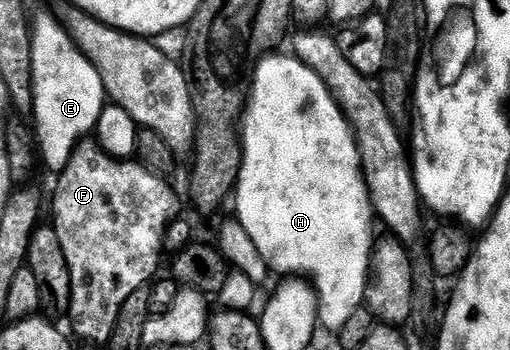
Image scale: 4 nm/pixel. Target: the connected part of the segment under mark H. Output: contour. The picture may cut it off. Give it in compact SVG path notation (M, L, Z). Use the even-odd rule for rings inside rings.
M277 55L266 56L253 70L253 83L249 89L249 98L243 113L243 123L239 128L243 155L241 157L241 173L237 175L235 185L235 197L237 196L235 219L247 232L247 237L251 238L269 270L274 273L277 271L285 272L281 274L296 274L298 277L308 278L311 281L313 290L317 294L317 315L320 327L322 329L330 328L333 334L337 334L346 325L351 314L365 304L365 289L371 276L371 253L375 243L375 235L373 236L375 213L365 187L365 177L359 171L357 141L354 140L350 126L341 114L341 107L329 93L325 83L302 60L297 59L296 55Z

